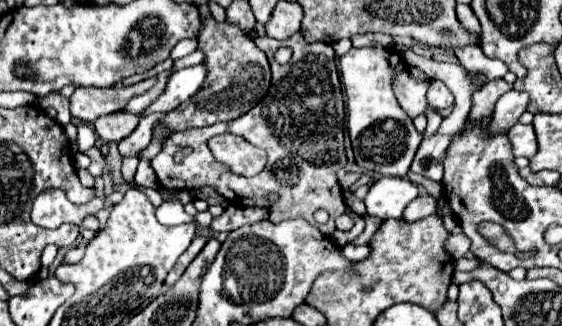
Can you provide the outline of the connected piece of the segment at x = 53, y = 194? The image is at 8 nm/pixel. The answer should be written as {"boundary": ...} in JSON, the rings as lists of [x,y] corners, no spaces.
{"boundary":[[[48,188],[48,190],[40,192],[38,198],[34,200],[30,218],[32,218],[32,222],[36,226],[42,226],[42,228],[58,228],[64,222],[80,224],[84,220],[84,216],[96,214],[102,206],[104,206],[104,198],[98,198],[96,196],[88,204],[76,206],[76,204],[72,204],[68,200],[66,194],[62,194],[62,190]]]}

